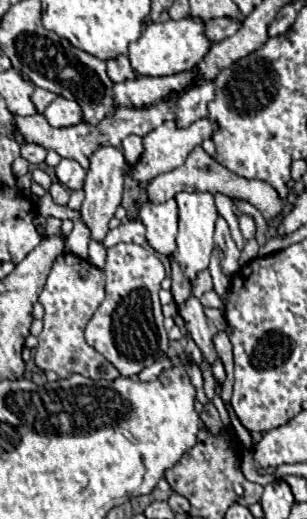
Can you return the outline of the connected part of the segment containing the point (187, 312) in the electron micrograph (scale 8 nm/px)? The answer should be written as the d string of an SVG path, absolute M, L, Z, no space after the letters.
M192 295L188 299L188 303L184 303L184 307L180 309L180 315L186 321L186 329L190 333L190 337L196 341L196 345L200 347L200 351L204 353L208 363L214 363L218 359L216 351L214 351L214 335L218 335L220 331L226 329L226 319L224 313L220 311L220 315L206 315L202 303Z

